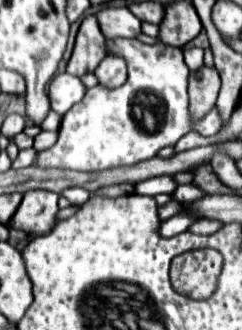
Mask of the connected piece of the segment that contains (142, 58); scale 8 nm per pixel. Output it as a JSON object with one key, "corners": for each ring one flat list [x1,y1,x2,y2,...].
{"corners":[[116,38,108,42,108,52,124,56,128,80,114,90,102,84,90,88,84,100,62,116,58,142,48,150,38,152,32,166,78,172,134,166,154,158,164,146,174,146,188,132,212,136,222,128,222,118,216,108,200,120,192,118,188,106,190,68,186,66,180,48,166,44,148,46,140,40]]}

